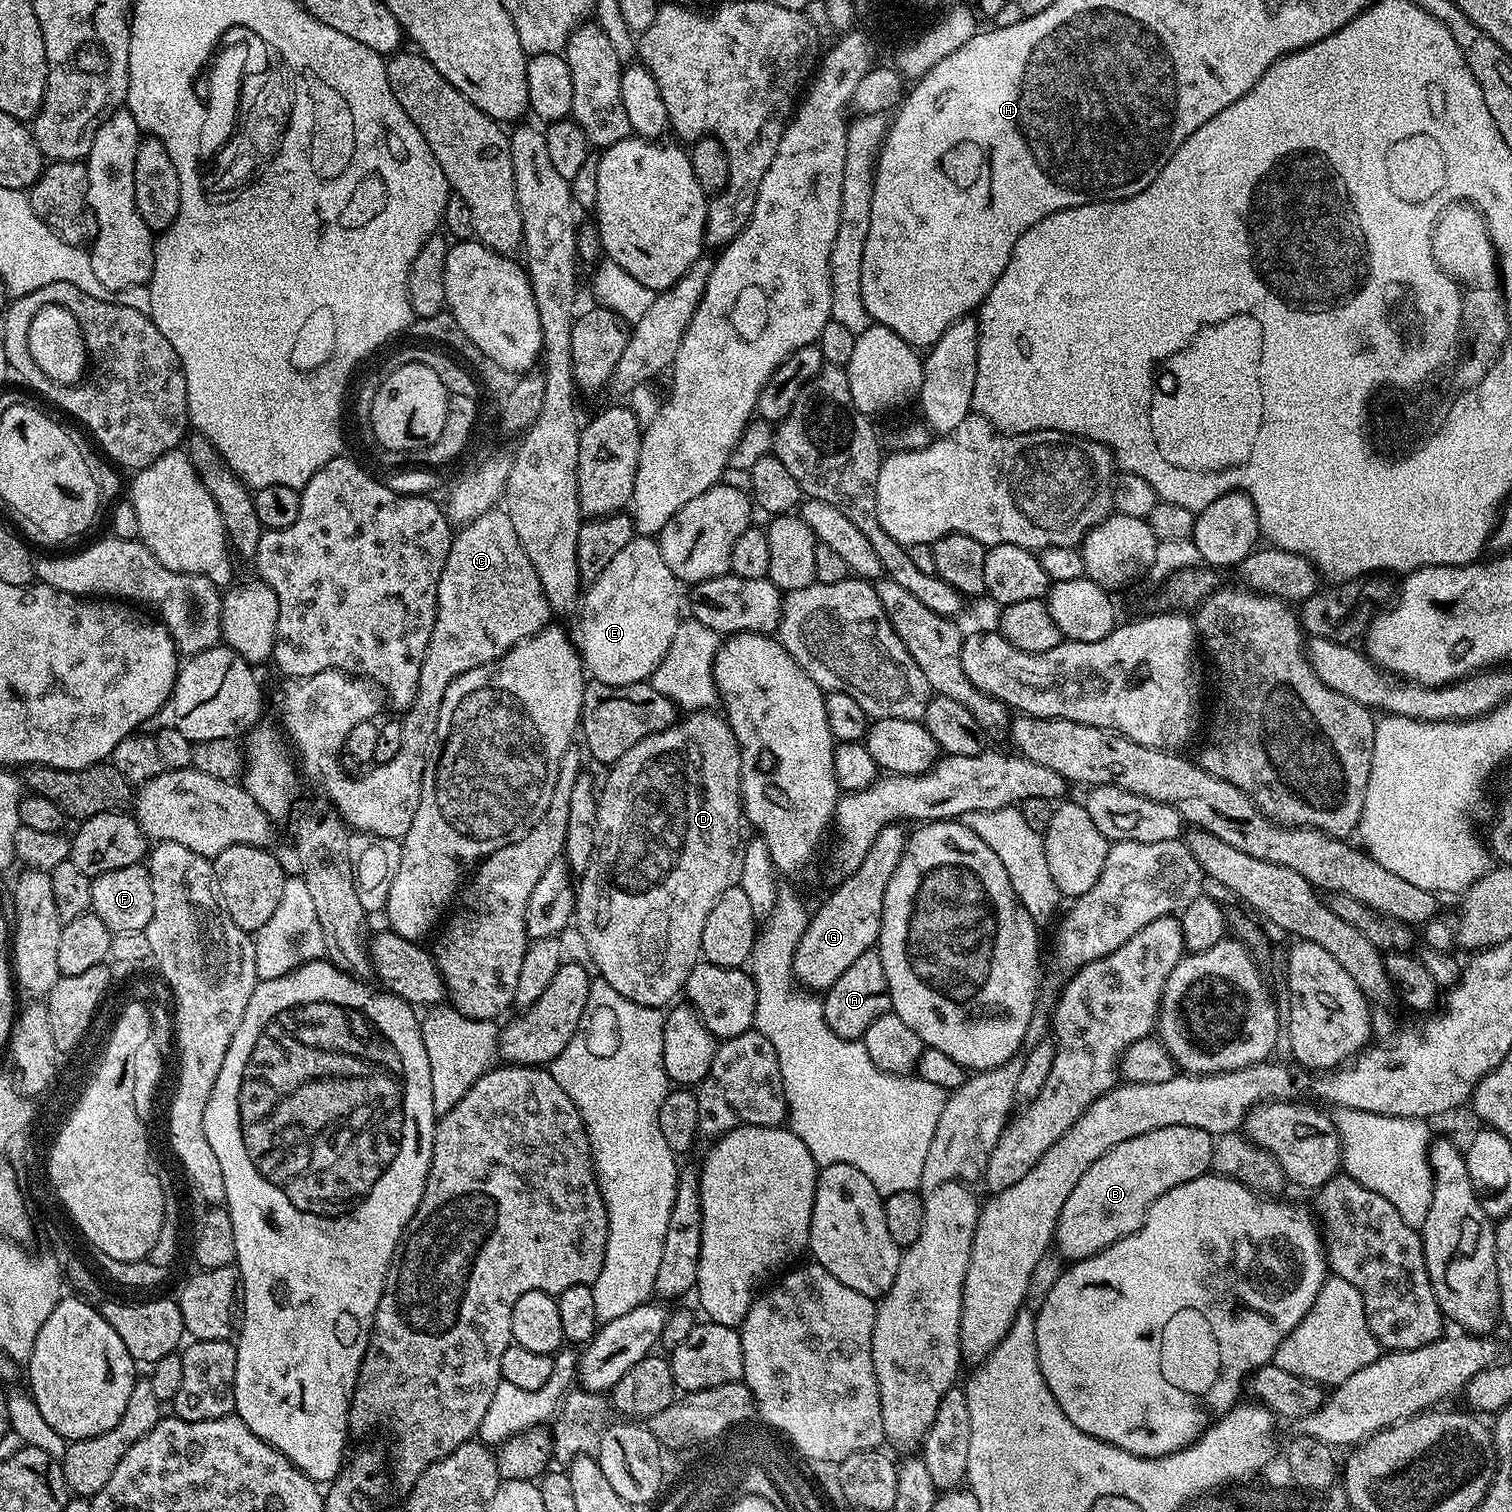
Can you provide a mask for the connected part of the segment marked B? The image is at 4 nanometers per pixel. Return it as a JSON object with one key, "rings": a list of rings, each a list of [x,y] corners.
{"rings":[[[1162,1126],[1162,1130],[1150,1130],[1150,1134],[1138,1134],[1138,1138],[1130,1138],[1126,1142],[1118,1142],[1114,1150],[1102,1154],[1082,1178],[1078,1178],[1078,1186],[1066,1198],[1066,1206],[1062,1206],[1062,1214],[1056,1220],[1055,1247],[1065,1261],[1085,1260],[1087,1256],[1098,1254],[1109,1248],[1122,1237],[1130,1235],[1144,1225],[1150,1206],[1162,1198],[1162,1194],[1175,1192],[1178,1186],[1191,1184],[1194,1178],[1205,1175],[1212,1166],[1212,1141],[1214,1137],[1206,1130],[1198,1130],[1194,1126]]]}

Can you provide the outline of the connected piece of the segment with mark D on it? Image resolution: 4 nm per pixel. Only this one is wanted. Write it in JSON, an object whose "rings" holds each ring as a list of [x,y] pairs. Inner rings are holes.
{"rings":[[[689,711],[686,718],[677,719],[675,725],[658,734],[650,734],[642,738],[622,758],[607,769],[608,777],[598,792],[598,830],[594,838],[594,854],[590,866],[578,880],[576,894],[576,915],[574,928],[580,931],[592,960],[596,963],[599,979],[606,981],[618,994],[622,994],[630,1002],[638,1002],[642,1006],[663,1009],[683,993],[686,978],[690,978],[690,970],[701,963],[702,930],[706,926],[706,918],[710,910],[714,910],[714,902],[724,893],[734,880],[734,869],[738,864],[738,849],[741,847],[740,824],[742,825],[742,801],[740,798],[740,779],[742,778],[742,754],[738,746],[738,738],[734,738],[734,730],[727,719],[715,711]]]}

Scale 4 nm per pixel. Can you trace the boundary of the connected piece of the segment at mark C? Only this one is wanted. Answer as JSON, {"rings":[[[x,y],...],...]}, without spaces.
{"rings":[[[493,510],[474,518],[474,522],[463,525],[453,535],[442,578],[438,578],[434,630],[430,634],[430,646],[422,662],[422,674],[418,674],[416,697],[402,716],[402,747],[393,760],[422,762],[422,768],[426,768],[434,754],[438,714],[442,710],[446,686],[450,686],[454,678],[466,674],[466,670],[474,670],[478,666],[494,662],[499,656],[505,656],[518,642],[537,636],[549,624],[550,609],[542,590],[542,582],[538,582],[534,566],[530,566],[530,558],[526,558],[526,550],[522,550],[522,542],[518,542],[518,534],[514,534],[514,526],[507,511]]]}

